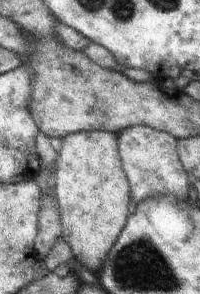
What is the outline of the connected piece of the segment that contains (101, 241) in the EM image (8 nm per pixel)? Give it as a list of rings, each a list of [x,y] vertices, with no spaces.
[[[77,132],[62,138],[53,174],[61,237],[71,247],[74,261],[98,274],[127,223],[131,203],[132,191],[119,153],[118,134]]]

